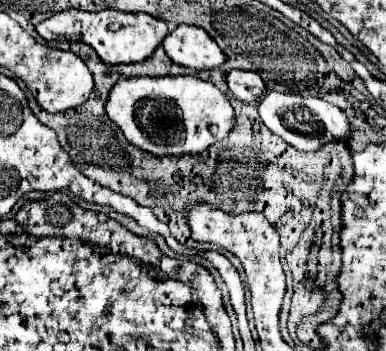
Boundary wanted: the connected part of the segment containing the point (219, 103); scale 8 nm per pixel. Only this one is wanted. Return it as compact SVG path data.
M194 76L122 78L108 94L106 114L130 144L154 156L202 152L228 136L234 124L234 110L226 94Z

